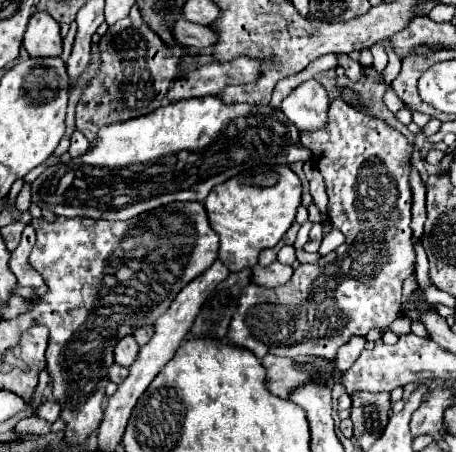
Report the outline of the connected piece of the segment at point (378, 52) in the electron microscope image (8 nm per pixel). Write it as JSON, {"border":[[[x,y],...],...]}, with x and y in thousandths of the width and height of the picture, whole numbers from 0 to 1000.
{"border":[[[829,88],[829,93],[820,93],[816,106],[811,106],[811,111],[816,111],[816,124],[820,124],[820,146],[825,146],[829,155],[842,155],[846,142],[851,142],[851,119],[846,119],[842,97],[846,97],[846,88]]]}

